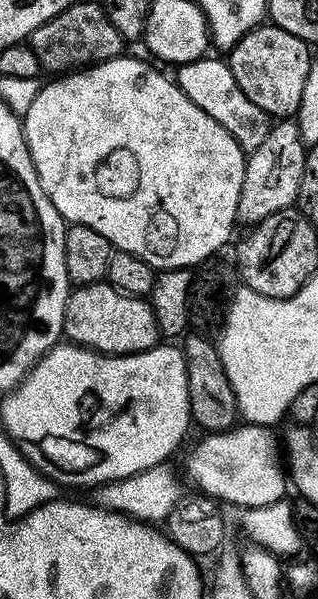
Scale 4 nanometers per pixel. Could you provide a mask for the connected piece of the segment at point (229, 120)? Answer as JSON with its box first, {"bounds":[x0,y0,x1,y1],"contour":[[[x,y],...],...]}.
{"bounds":[175,56,271,153],"contour":[[[205,56],[180,65],[176,69],[175,82],[204,113],[214,118],[232,137],[235,137],[246,153],[254,152],[266,138],[271,127],[271,118],[263,110],[259,110],[243,90],[239,89],[228,63],[224,59],[217,60],[211,57]]]}

